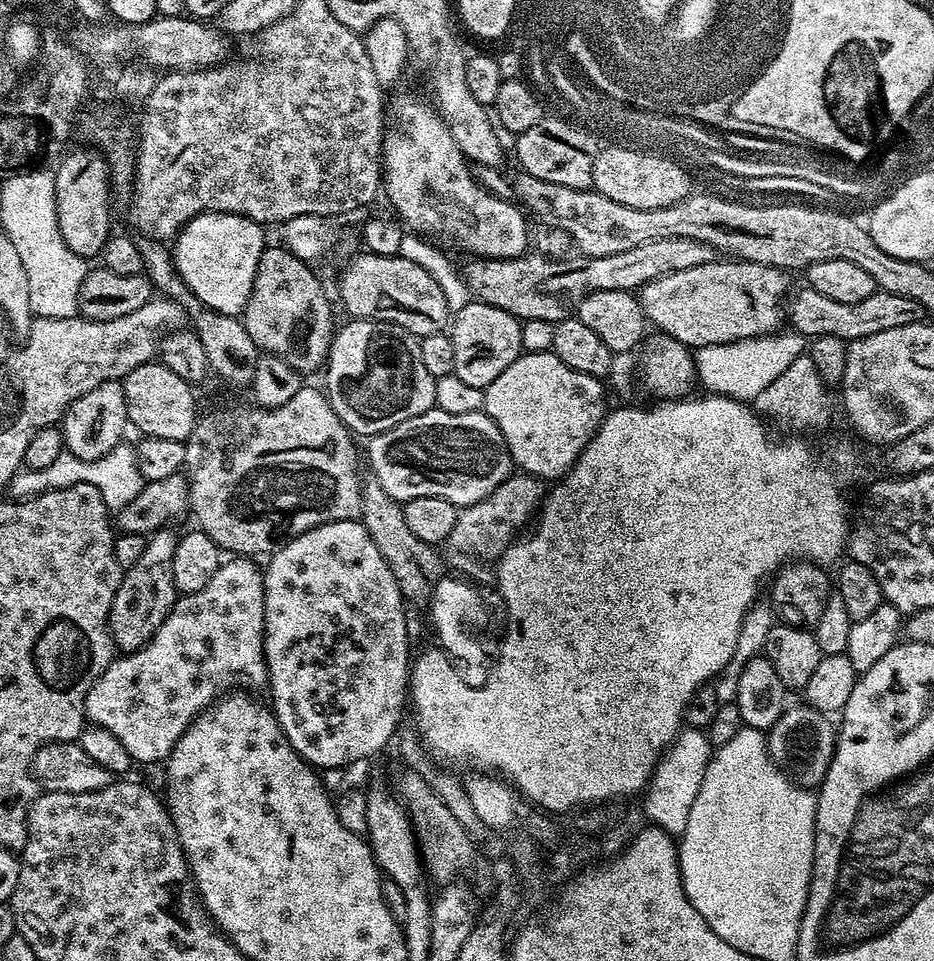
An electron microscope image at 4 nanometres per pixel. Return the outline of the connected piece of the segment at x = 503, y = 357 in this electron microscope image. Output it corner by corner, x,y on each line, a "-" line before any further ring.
470,302
455,313
450,324
454,342
454,375
469,386
486,389
506,366
510,366
522,354
521,321
506,310
498,310
489,304

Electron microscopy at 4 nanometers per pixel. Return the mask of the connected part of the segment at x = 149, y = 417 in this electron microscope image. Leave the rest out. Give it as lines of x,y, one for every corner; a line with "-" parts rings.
159,362
138,366
123,381
128,423
144,436
187,441
198,419
193,385

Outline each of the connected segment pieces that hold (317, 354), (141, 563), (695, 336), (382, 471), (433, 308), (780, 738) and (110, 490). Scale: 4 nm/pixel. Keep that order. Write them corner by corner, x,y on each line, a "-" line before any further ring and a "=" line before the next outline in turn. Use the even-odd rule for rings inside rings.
283,246
265,247
263,254
258,258
258,270
254,278
252,293
248,305
244,307
242,319
250,338
254,338
257,349
269,356
281,356
294,370
301,374
316,372
328,363
328,351
332,348
334,323
332,324
332,304
320,285
320,280
311,272
309,265
290,254
=
167,527
151,533
144,541
144,549
138,562
123,569
108,615
112,643
121,653
136,652
143,644
148,644
176,604
178,593
174,582
174,550
178,536
172,531
171,527
=
720,258
709,264
690,266
690,270
678,270
651,280
639,289
638,299
649,325
657,324
660,327
657,329
663,335
672,336
687,348
695,350
711,344
733,344
736,340
752,340
756,336
775,333
786,316
786,297
790,292
788,276
789,273
782,268
771,268
749,260
=
435,406
421,416
398,422
390,430
380,432
367,441
371,475
390,498
401,502
423,496
441,496
457,506
473,504
486,498
501,482
513,475
512,456
498,426
485,411
474,414
446,414
=
365,251
348,264
340,276
340,300
349,313
357,320
381,320
387,324
402,326
414,337
429,336
445,331
450,324
450,309
442,286
410,258
379,256
=
788,706
778,718
778,722
774,722
774,726
766,732
768,752
774,763
783,768
796,783
803,784
809,790
815,789
824,781
836,754
838,732
828,720
831,719
816,708
=
121,442
114,450
110,450
110,454
97,460
83,460
66,450
58,454
58,459
51,466
46,466
46,470
24,468
9,482
6,492
11,499
27,500
29,496
37,496
50,490
62,490
66,486
79,483
94,486
98,494
102,494
102,502
106,502
109,510
119,510
130,506
130,502
138,498
146,481
138,470
135,447
131,443

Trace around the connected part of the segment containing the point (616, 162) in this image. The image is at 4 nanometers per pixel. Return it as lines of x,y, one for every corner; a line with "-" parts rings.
601,147
596,156
592,179
595,191
601,192
606,198
622,202
622,206
634,206
638,210
658,210
682,202
693,191
693,181
685,180
673,163
636,156
634,148
608,147
612,148

